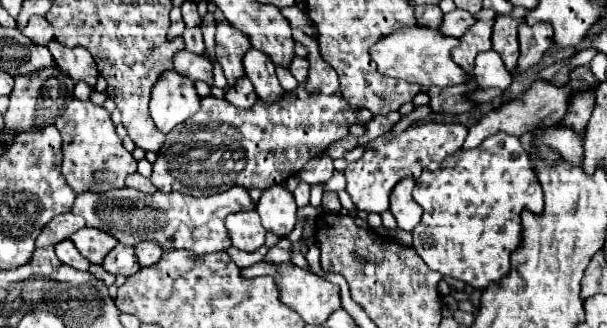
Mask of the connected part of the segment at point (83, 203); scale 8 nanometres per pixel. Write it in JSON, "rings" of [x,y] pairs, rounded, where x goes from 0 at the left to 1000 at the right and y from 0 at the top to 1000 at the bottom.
{"rings":[[[381,570],[377,582],[348,595],[348,601],[315,601],[315,595],[301,595],[301,588],[275,588],[269,595],[265,582],[242,595],[242,588],[229,588],[222,576],[199,576],[199,582],[186,582],[186,588],[137,588],[127,595],[124,625],[117,637],[117,649],[133,655],[143,674],[143,692],[157,692],[166,704],[176,704],[180,716],[186,716],[196,741],[206,747],[222,747],[229,735],[259,735],[269,759],[315,759],[325,777],[334,771],[354,771],[354,765],[374,765],[381,753],[381,729],[374,716],[371,698],[371,655],[384,649],[384,643],[414,643],[420,637],[420,613],[414,607],[410,582],[404,570]]]}

